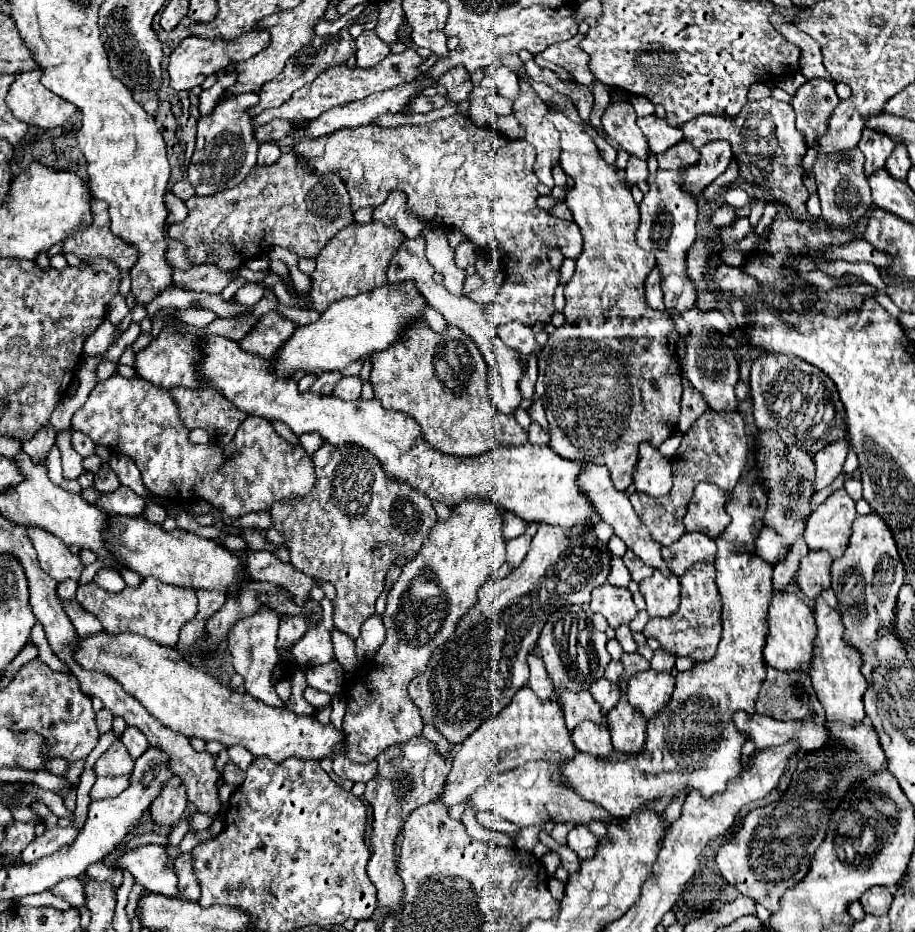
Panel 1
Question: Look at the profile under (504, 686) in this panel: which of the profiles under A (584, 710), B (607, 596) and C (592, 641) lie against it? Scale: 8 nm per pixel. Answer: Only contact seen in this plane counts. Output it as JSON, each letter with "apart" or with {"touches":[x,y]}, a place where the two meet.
{"A":"apart","B":{"touches":[594,589]},"C":{"touches":[549,616]}}

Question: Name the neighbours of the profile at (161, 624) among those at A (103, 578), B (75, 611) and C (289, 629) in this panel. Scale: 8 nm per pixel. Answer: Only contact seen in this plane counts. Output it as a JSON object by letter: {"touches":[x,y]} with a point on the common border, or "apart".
{"A":{"touches":[107,589]},"B":{"touches":[99,621]},"C":"apart"}

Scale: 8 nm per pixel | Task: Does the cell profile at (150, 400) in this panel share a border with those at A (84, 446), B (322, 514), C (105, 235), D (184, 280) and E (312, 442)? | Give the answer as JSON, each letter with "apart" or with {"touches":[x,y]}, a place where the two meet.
{"A":{"touches":[86,435]},"B":{"touches":[306,493]},"C":"apart","D":"apart","E":{"touches":[305,449]}}

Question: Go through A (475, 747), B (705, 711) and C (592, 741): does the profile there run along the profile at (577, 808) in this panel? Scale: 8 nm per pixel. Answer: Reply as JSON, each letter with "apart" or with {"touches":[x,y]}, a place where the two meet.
{"A":{"touches":[511,769]},"B":{"touches":[584,797]},"C":"apart"}

